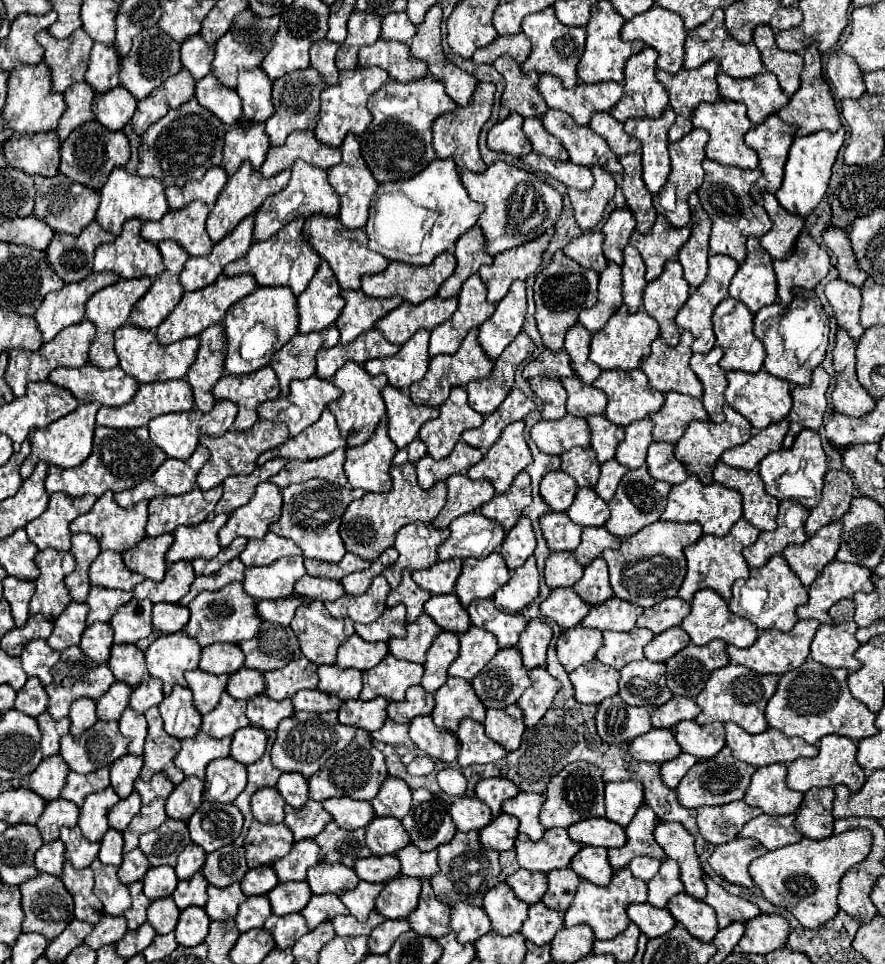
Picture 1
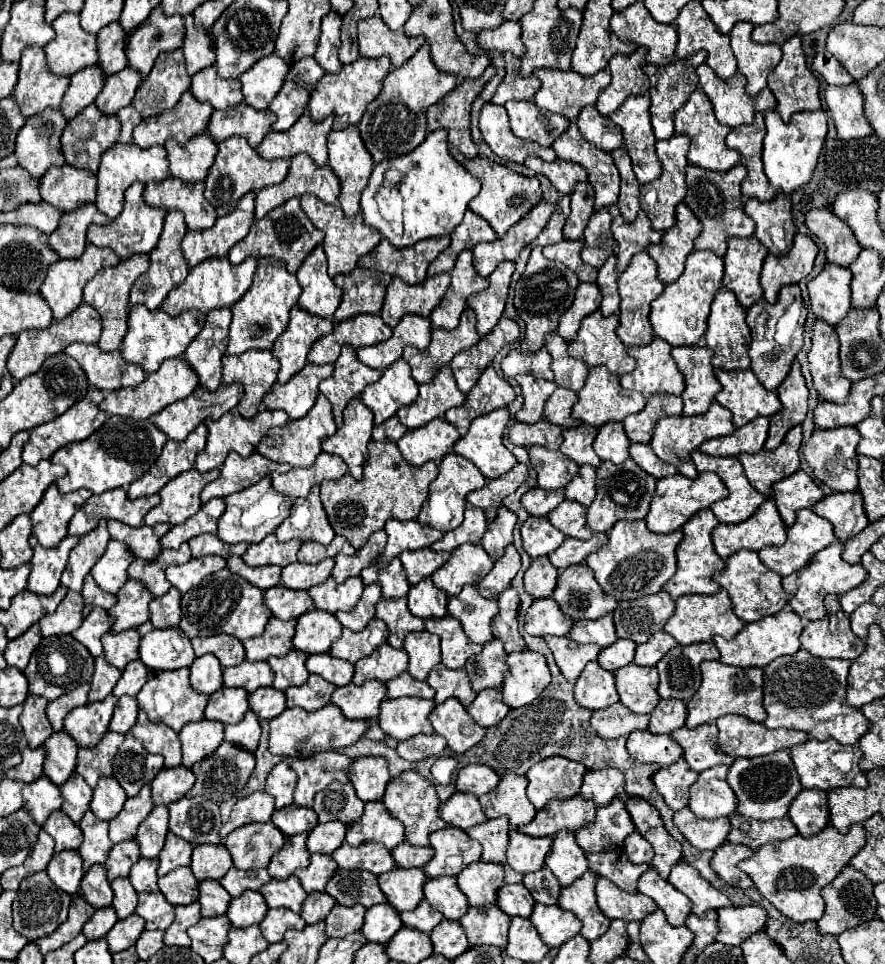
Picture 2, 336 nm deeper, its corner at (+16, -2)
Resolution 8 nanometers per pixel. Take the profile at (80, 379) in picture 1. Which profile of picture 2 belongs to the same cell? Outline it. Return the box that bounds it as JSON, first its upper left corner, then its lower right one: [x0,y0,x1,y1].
[66,343,146,391]

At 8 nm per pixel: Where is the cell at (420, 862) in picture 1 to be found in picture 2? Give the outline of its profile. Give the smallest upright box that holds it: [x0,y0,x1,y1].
[392,841,434,869]

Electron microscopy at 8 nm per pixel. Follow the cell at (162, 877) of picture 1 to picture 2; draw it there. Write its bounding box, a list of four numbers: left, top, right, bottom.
[130,857,158,893]

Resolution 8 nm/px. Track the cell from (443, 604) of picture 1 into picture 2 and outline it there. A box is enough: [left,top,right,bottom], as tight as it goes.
[408,579,448,619]

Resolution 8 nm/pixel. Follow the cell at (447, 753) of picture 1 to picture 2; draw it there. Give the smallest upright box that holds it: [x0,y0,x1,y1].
[380,697,434,741]

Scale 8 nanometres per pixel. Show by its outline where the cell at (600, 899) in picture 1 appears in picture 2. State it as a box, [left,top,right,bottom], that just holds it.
[558,871,610,941]

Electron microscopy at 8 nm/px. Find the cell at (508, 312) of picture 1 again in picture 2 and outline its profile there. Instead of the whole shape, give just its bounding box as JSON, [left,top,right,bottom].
[468,261,516,335]

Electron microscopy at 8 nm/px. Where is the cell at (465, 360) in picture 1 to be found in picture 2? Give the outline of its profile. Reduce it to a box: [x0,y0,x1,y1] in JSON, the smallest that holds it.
[404,307,480,383]

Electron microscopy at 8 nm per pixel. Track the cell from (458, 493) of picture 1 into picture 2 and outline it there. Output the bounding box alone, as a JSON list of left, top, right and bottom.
[418,451,486,533]

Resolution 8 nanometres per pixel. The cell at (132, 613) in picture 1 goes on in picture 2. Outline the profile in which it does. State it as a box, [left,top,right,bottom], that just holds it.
[108,579,154,633]

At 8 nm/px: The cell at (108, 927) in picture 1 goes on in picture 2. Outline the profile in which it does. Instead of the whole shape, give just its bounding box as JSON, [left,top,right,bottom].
[82,907,118,939]

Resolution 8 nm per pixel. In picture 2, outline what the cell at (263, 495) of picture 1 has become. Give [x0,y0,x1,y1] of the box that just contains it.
[218,477,292,543]

